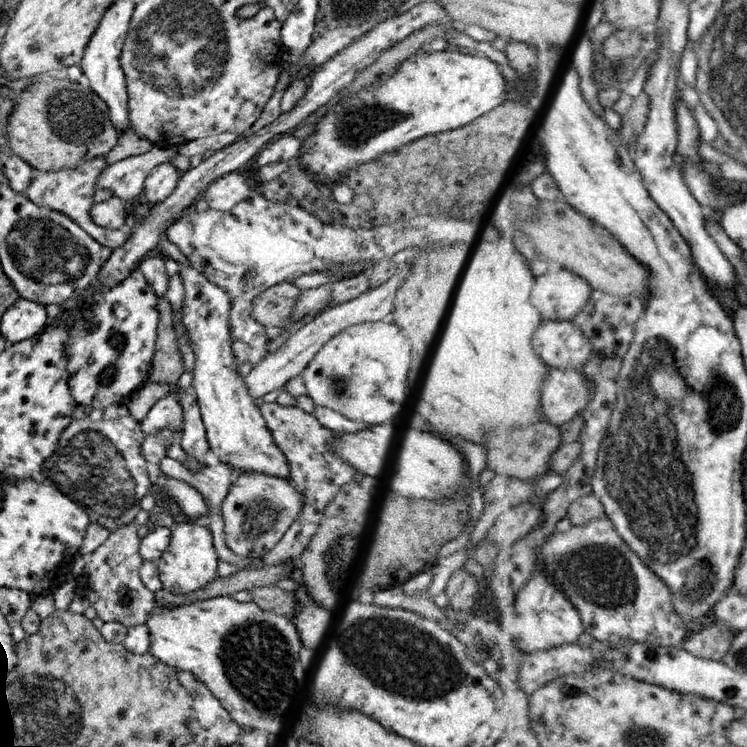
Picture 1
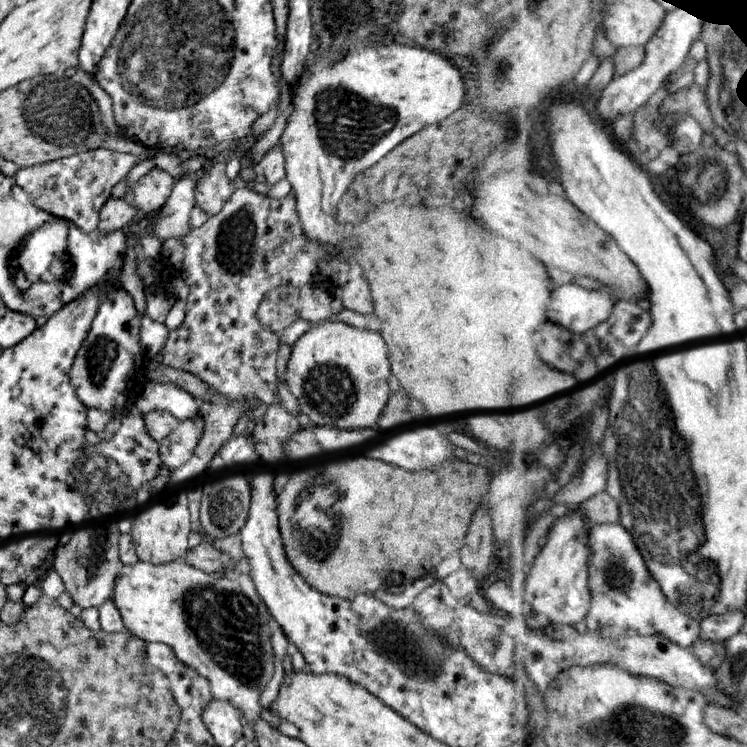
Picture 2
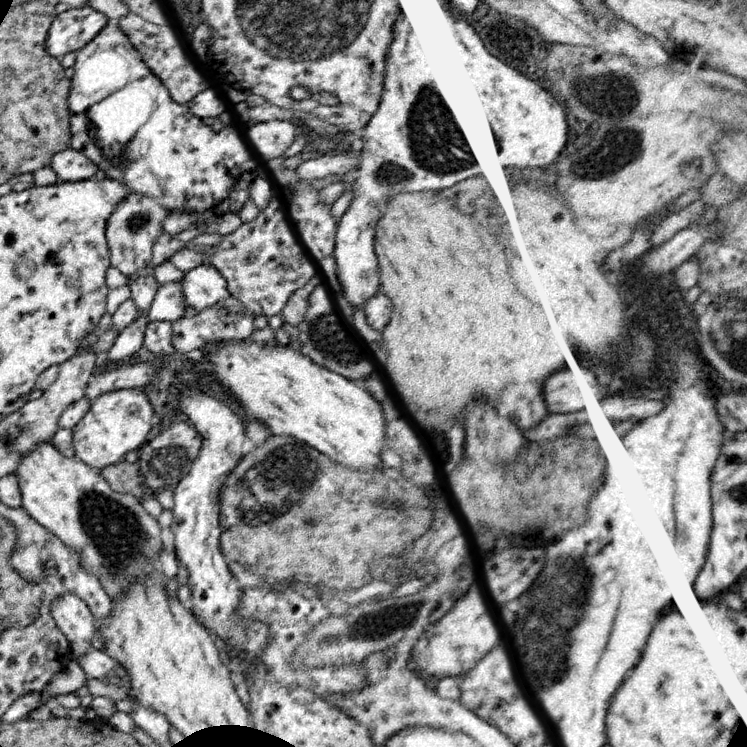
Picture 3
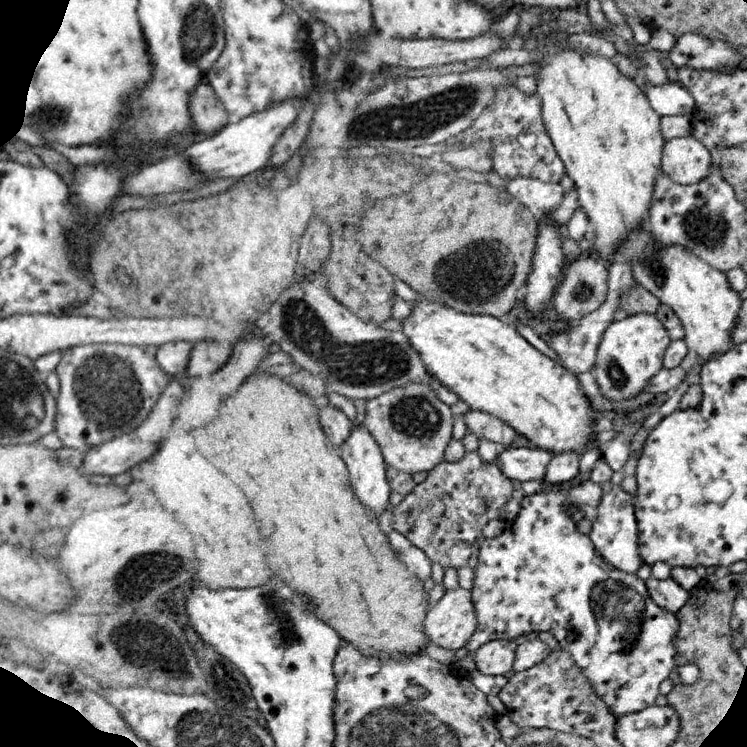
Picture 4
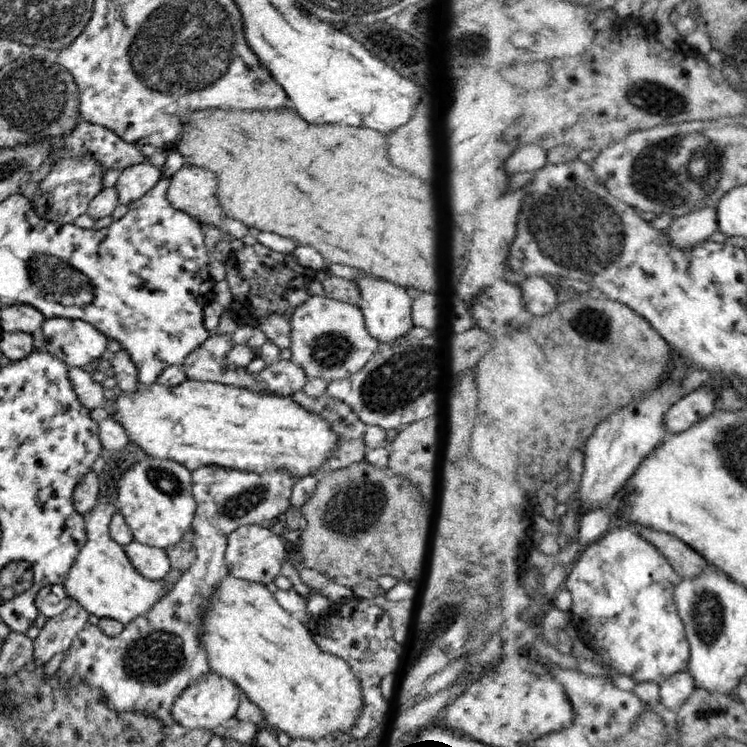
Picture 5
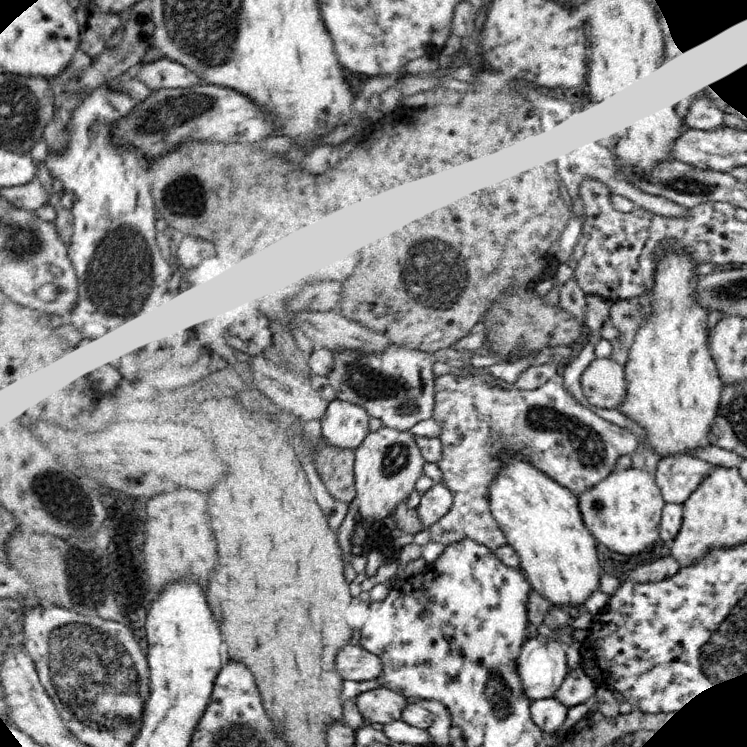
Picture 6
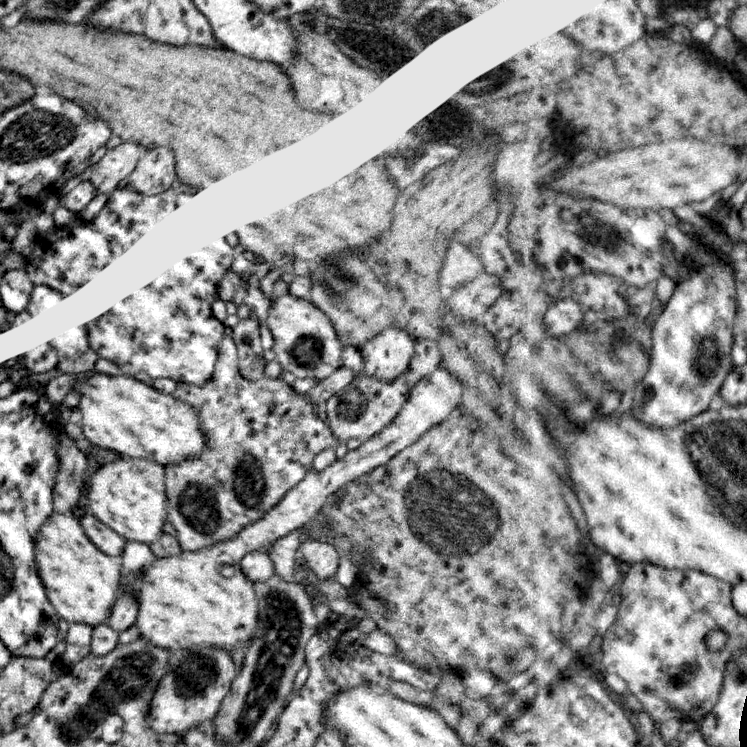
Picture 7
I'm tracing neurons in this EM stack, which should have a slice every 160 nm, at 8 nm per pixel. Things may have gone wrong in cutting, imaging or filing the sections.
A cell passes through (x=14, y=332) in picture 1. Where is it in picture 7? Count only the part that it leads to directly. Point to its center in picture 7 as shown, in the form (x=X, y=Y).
(x=15, y=288)

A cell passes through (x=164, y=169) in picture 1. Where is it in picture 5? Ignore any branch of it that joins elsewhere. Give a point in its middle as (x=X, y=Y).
(x=134, y=182)

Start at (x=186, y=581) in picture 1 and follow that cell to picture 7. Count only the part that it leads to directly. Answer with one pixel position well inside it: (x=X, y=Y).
(x=127, y=496)

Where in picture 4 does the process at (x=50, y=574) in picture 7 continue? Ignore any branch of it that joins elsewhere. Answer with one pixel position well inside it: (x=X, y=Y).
(x=709, y=309)

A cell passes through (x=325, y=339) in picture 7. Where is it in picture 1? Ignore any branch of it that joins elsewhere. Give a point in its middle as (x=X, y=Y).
(x=361, y=373)

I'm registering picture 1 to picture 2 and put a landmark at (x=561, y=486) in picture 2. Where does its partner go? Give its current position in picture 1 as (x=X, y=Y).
(x=550, y=492)

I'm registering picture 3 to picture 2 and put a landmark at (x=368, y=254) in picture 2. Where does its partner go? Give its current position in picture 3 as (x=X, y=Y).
(x=408, y=263)

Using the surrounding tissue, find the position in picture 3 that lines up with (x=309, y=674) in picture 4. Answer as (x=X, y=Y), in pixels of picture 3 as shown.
(x=400, y=82)

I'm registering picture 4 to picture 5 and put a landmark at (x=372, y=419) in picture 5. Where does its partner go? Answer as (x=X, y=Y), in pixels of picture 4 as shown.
(x=416, y=347)

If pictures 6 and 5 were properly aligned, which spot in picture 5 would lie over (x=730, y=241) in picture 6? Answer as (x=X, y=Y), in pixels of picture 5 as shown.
(x=298, y=742)

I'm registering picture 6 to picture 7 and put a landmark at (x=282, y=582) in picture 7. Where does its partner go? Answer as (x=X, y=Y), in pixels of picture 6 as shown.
(x=597, y=353)

